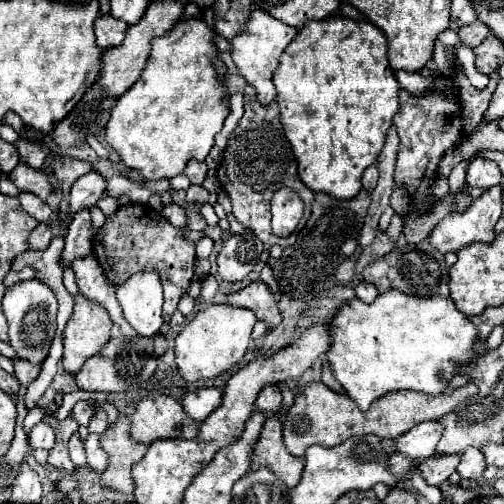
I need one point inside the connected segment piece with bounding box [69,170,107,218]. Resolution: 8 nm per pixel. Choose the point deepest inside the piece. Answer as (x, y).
(86, 190)

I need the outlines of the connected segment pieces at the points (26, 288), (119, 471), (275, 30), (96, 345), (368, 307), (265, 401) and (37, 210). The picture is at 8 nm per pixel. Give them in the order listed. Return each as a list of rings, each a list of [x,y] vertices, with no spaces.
[[[39,278],[15,282],[7,288],[3,296],[3,312],[9,322],[9,344],[15,348],[19,358],[27,358],[33,364],[41,364],[49,354],[49,346],[55,334],[55,316],[57,316],[57,296],[55,292],[41,282]]]
[[[119,414],[117,422],[111,424],[101,436],[101,448],[109,454],[109,466],[101,474],[101,482],[107,488],[125,494],[133,492],[131,464],[145,456],[147,444],[137,444],[133,438],[129,438],[129,416]]]
[[[255,8],[251,18],[247,20],[247,26],[241,34],[237,34],[231,44],[231,58],[235,62],[235,66],[239,68],[239,72],[243,74],[243,78],[257,90],[257,98],[263,106],[269,106],[275,100],[275,86],[271,82],[273,72],[279,64],[279,56],[285,50],[285,46],[295,38],[297,30],[273,16],[267,16],[267,12]]]
[[[77,294],[73,314],[63,332],[63,368],[77,372],[87,358],[99,354],[109,342],[111,326],[113,322],[101,304]]]
[[[397,290],[379,294],[371,304],[359,298],[349,300],[335,314],[331,336],[327,360],[361,410],[397,390],[443,394],[457,368],[475,358],[479,344],[477,326],[457,310],[451,298],[419,298]]]
[[[271,384],[271,386],[265,386],[261,392],[259,392],[259,396],[257,396],[257,402],[255,402],[255,406],[261,410],[261,412],[275,412],[279,406],[281,406],[281,392],[279,392],[279,388],[275,386],[275,384]]]
[[[21,192],[19,196],[19,202],[23,204],[23,208],[33,216],[37,218],[39,222],[47,222],[51,216],[53,216],[53,210],[39,198],[39,196],[33,196],[29,192]]]

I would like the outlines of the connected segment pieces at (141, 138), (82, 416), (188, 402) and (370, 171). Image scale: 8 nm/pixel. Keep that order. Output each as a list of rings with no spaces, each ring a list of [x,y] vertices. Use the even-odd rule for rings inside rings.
[[[187,18],[177,22],[171,32],[153,40],[153,50],[135,86],[117,98],[111,118],[107,122],[107,142],[119,152],[125,166],[141,172],[145,180],[173,178],[183,172],[187,160],[205,160],[215,144],[215,134],[223,128],[223,120],[229,112],[227,106],[227,80],[219,80],[215,66],[219,60],[219,48],[215,34],[203,18]]]
[[[77,402],[73,412],[71,412],[71,418],[75,418],[81,426],[87,426],[89,424],[89,418],[93,416],[93,408],[87,404],[87,402]]]
[[[217,386],[193,390],[193,392],[189,392],[189,394],[183,398],[185,412],[187,412],[193,420],[199,420],[199,422],[201,422],[201,420],[205,420],[213,410],[219,408],[221,396],[223,396],[223,390],[217,388]]]
[[[369,166],[369,168],[365,170],[365,174],[363,174],[363,188],[365,188],[367,192],[373,192],[375,184],[377,184],[377,178],[379,178],[377,168],[375,168],[375,166]]]

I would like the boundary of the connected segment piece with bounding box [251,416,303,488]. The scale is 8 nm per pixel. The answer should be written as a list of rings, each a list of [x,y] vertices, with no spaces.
[[[275,416],[267,418],[253,454],[251,470],[259,466],[267,466],[289,488],[297,486],[303,474],[303,458],[295,458],[287,452],[283,444],[283,426]]]

